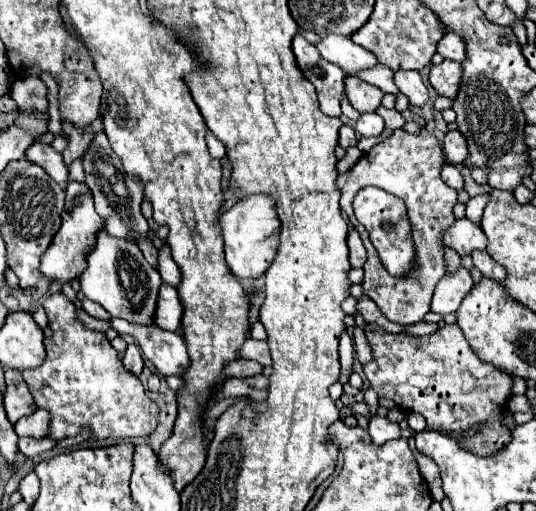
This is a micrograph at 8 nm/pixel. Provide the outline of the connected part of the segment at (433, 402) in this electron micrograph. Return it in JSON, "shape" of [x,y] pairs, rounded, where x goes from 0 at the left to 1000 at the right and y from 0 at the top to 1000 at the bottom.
{"shape":[[[701,636],[683,640],[683,659],[694,679],[694,706],[679,714],[683,742],[705,769],[705,777],[724,777],[731,781],[750,804],[757,808],[780,808],[795,820],[795,840],[813,843],[813,847],[869,847],[881,836],[892,836],[884,851],[866,851],[866,855],[847,855],[847,863],[896,894],[914,894],[929,883],[937,883],[951,867],[951,840],[937,828],[944,812],[944,793],[948,781],[955,777],[955,738],[944,730],[933,730],[929,722],[918,722],[918,714],[896,706],[881,679],[873,675],[862,644],[854,636],[828,636],[813,652],[795,656],[795,659],[761,659],[757,652],[731,656],[716,652],[716,644]]]}

